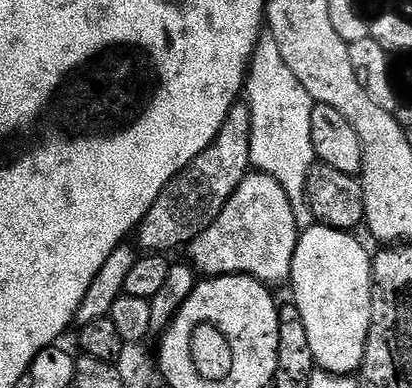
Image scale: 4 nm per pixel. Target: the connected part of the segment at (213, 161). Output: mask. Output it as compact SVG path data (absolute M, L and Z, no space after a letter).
M237 103L225 115L225 123L221 123L221 131L167 184L157 195L153 207L143 216L137 226L138 248L147 253L170 254L170 249L190 246L201 231L205 231L221 215L225 203L237 191L237 187L252 172L250 161L251 117L246 104Z

